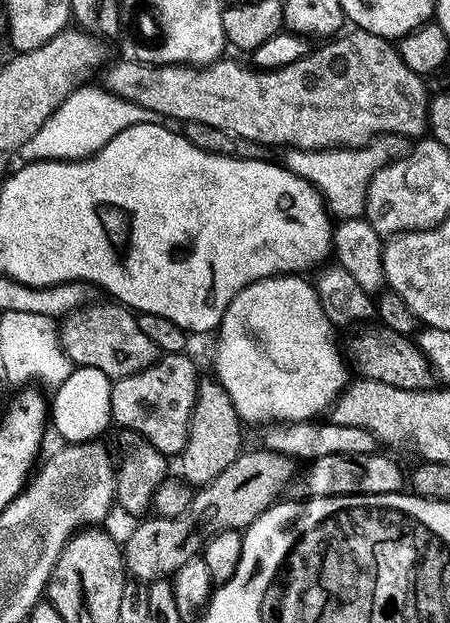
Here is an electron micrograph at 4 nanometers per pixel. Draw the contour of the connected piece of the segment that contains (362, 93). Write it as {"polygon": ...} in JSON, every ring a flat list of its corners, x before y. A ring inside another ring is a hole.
{"polygon":[[351,26,349,30,343,30,337,37,323,42,326,43,323,47,315,46,296,61,273,69,245,67,229,57,195,67,181,63,154,66,137,61,111,62,105,68,104,87,128,102,164,115,167,120,178,119,177,122,182,125,200,121,265,145,283,143,286,149,322,151,325,147,357,147,360,141,387,133,394,137,421,136,427,130,428,106,428,90,422,84,425,83,423,76,404,65,391,40,356,26]]}

